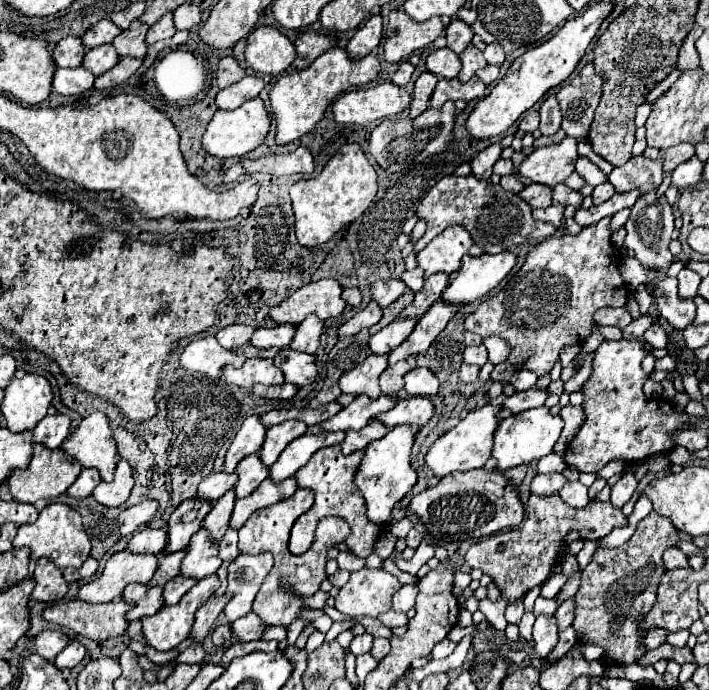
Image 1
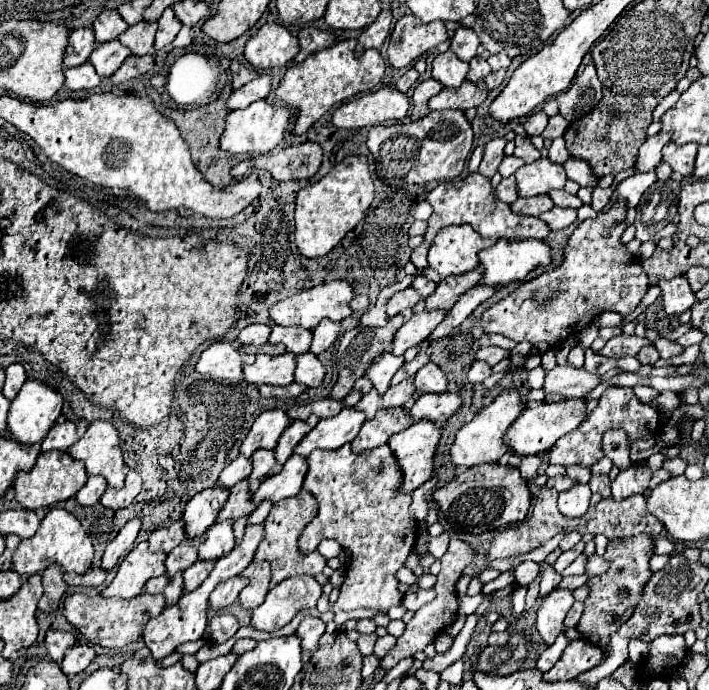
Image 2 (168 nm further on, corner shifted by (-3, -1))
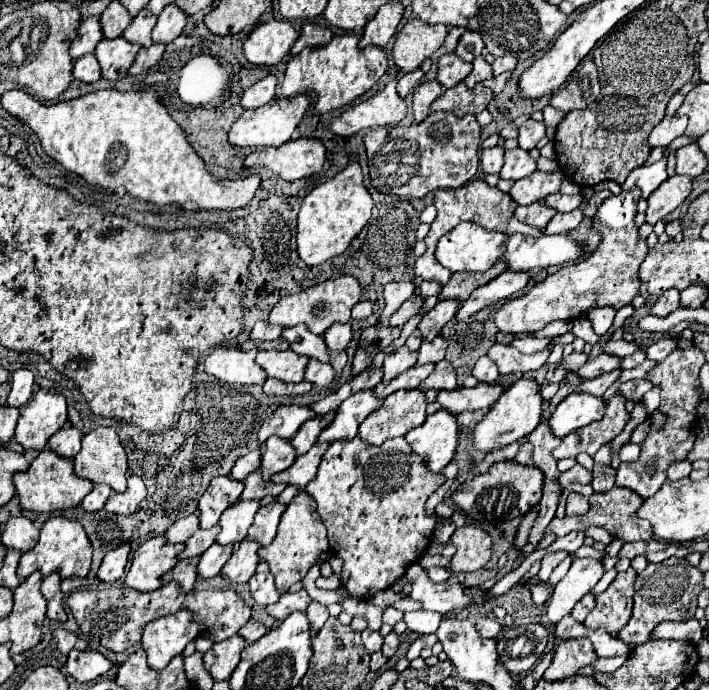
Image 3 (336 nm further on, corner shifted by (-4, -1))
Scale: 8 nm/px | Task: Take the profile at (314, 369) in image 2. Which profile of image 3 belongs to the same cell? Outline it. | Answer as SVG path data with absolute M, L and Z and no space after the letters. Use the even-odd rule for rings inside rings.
M311 359L307 369L305 369L305 381L311 381L311 383L315 383L319 387L329 385L333 381L333 377L335 377L333 367L329 363L321 363L317 359Z

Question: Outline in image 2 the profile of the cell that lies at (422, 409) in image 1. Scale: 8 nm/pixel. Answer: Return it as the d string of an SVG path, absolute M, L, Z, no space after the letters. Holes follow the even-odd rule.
M426 393L416 399L416 403L408 409L408 413L416 421L428 419L428 421L434 421L434 425L442 427L446 423L446 419L458 411L460 403L462 401L456 393L440 393L440 395Z

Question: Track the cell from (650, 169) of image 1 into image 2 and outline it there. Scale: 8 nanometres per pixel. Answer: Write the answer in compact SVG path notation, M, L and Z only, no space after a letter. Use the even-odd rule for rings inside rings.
M658 133L654 137L648 137L644 141L644 145L638 151L638 161L634 165L636 173L646 173L646 171L654 171L660 163L662 163L662 147L670 141L670 133Z

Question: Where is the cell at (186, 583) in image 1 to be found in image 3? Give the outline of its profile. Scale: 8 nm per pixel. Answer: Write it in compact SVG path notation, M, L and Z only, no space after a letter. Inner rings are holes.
M213 543L213 545L201 555L201 561L199 561L199 577L201 577L201 579L209 579L209 577L219 575L221 567L227 563L227 559L231 557L231 553L233 553L233 545Z

